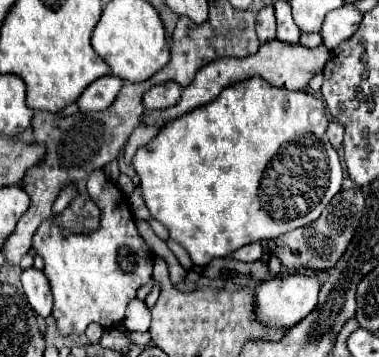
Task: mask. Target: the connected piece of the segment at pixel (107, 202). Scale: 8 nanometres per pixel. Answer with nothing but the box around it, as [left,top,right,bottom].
[32,169,154,335]

